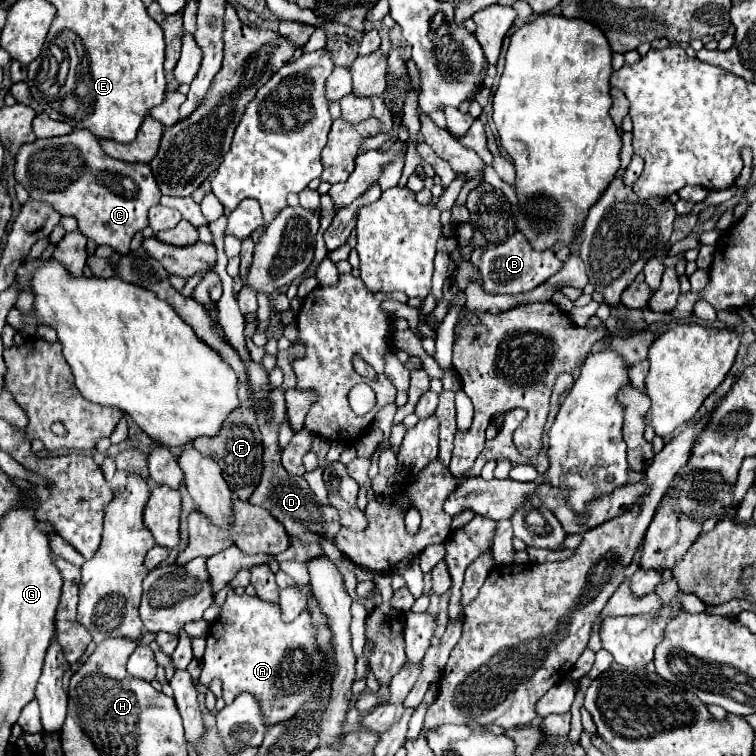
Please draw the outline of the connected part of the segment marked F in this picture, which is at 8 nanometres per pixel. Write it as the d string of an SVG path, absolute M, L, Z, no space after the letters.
M246 407L234 409L228 415L226 423L222 425L220 435L216 435L212 439L200 437L200 439L194 441L194 447L204 457L216 459L216 463L222 469L222 475L224 475L228 487L234 493L234 497L240 499L240 501L248 501L248 497L252 495L252 491L260 483L260 473L262 473L262 437L260 437L256 413L252 409L246 409Z

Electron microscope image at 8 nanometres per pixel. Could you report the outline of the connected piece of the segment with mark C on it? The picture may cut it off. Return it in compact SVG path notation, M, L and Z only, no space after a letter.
M72 131L62 137L36 139L34 143L22 145L16 155L16 181L28 191L32 199L50 203L62 217L76 217L78 229L86 239L94 241L96 245L108 245L116 253L124 255L130 251L134 233L148 227L148 209L162 197L148 165L126 163L108 157L90 131Z

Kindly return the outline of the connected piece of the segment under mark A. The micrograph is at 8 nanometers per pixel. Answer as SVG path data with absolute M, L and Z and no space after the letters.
M228 591L222 613L210 627L206 641L200 681L208 685L210 679L218 677L226 703L232 703L240 693L252 693L260 701L266 727L292 719L314 695L320 695L322 683L330 677L326 653L316 643L310 607L286 623L280 617L278 603Z

